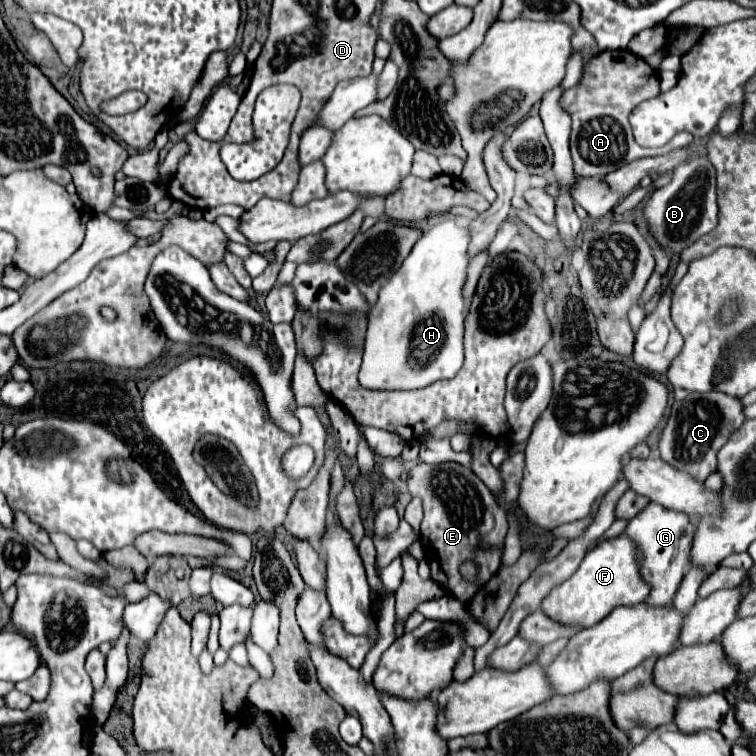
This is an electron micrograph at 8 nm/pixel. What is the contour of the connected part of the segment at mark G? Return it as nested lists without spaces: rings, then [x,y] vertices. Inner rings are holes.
[[[648,503],[648,507],[644,507],[634,519],[628,521],[624,533],[634,537],[634,541],[638,543],[638,549],[644,555],[642,575],[646,575],[646,581],[654,585],[654,591],[650,591],[646,603],[654,603],[654,605],[672,603],[682,583],[682,577],[690,569],[690,547],[692,547],[694,531],[696,525],[686,515],[664,509],[658,503]]]

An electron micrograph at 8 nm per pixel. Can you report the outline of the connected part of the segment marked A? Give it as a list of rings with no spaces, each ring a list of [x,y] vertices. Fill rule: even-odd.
[[[604,51],[602,55],[596,55],[590,61],[590,67],[584,69],[582,83],[568,89],[560,99],[560,107],[572,117],[570,153],[574,171],[578,175],[602,177],[620,169],[620,163],[628,165],[642,157],[664,155],[672,149],[690,145],[694,141],[690,133],[678,133],[668,141],[668,145],[662,145],[658,149],[640,147],[634,141],[632,129],[628,129],[628,115],[638,103],[642,103],[644,99],[652,99],[658,93],[658,71],[654,71],[644,59],[638,59],[630,51]]]

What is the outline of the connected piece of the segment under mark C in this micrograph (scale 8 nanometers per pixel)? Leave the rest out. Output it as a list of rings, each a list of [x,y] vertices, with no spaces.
[[[720,391],[688,393],[684,401],[676,401],[672,405],[668,425],[662,431],[658,453],[672,467],[678,467],[680,471],[686,471],[704,481],[710,473],[716,471],[716,453],[722,449],[728,437],[738,427],[742,427],[744,421],[744,403],[740,399]]]

